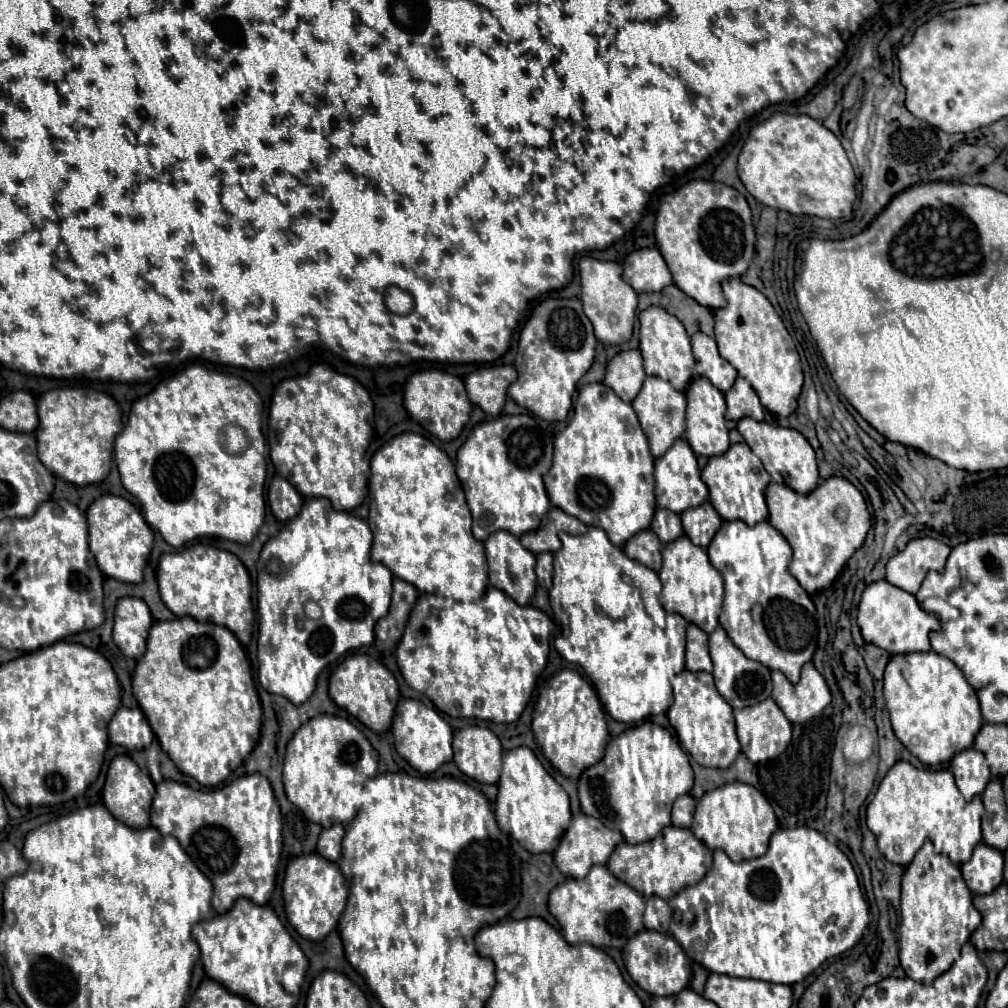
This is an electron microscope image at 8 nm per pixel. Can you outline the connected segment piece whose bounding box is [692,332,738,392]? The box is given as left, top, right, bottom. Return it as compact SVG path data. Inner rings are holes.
M704 332L694 334L692 350L694 350L694 358L696 358L696 372L700 376L706 376L718 390L722 390L722 392L730 390L738 372L728 360L724 360L718 354L716 340Z

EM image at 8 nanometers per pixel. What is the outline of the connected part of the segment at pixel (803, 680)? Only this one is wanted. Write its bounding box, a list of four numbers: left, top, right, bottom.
[772,660,830,724]

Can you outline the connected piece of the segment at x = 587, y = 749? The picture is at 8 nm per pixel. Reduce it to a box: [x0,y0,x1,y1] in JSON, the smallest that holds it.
[532,670,608,778]

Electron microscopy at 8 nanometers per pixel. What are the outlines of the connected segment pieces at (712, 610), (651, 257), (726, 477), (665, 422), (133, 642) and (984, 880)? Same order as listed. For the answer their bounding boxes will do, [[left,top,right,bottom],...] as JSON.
[[658,534,724,634],[622,248,672,292],[702,442,770,526],[632,376,686,458],[114,598,152,658],[960,842,1004,894]]

